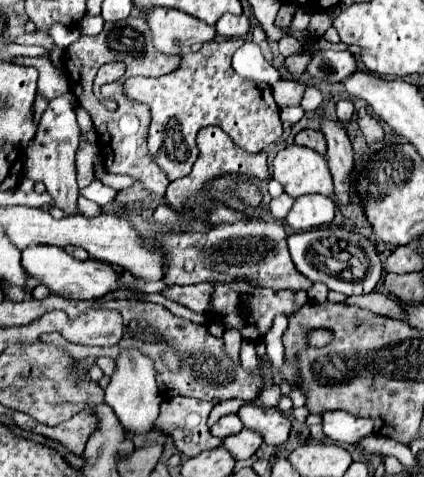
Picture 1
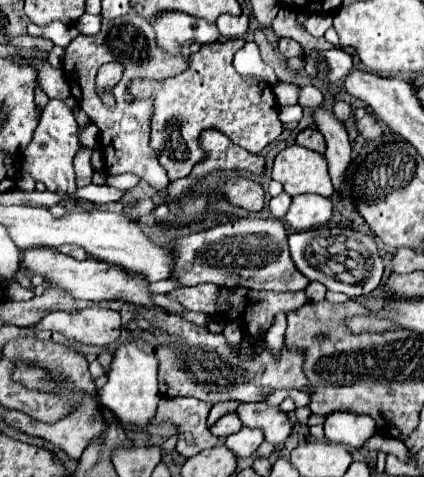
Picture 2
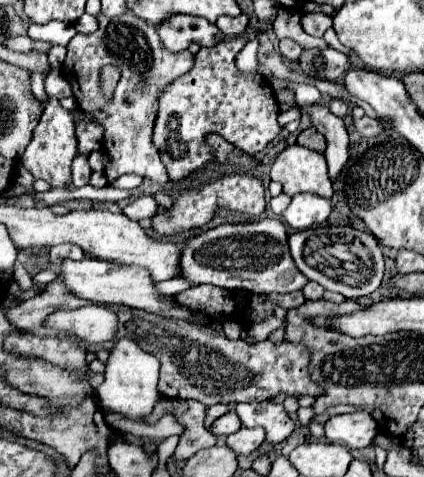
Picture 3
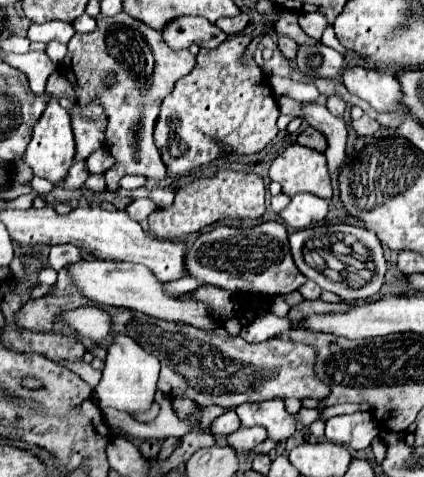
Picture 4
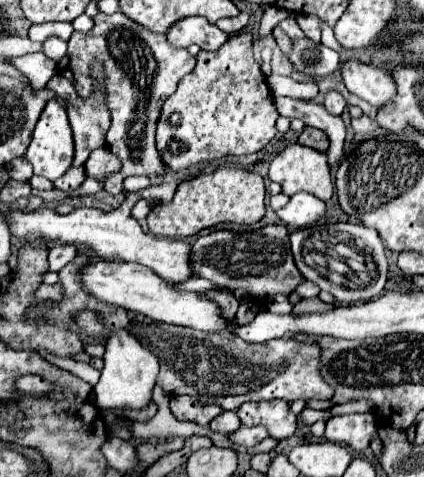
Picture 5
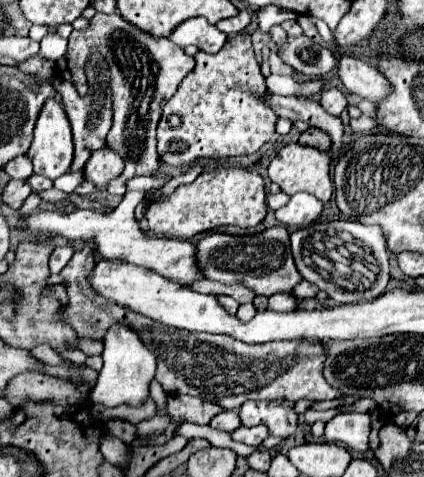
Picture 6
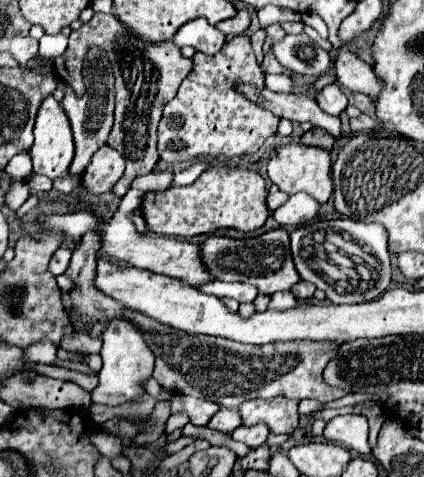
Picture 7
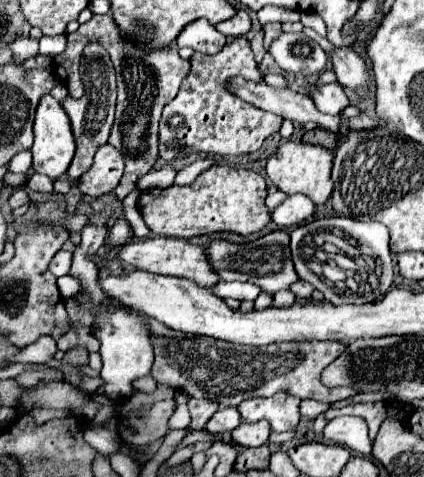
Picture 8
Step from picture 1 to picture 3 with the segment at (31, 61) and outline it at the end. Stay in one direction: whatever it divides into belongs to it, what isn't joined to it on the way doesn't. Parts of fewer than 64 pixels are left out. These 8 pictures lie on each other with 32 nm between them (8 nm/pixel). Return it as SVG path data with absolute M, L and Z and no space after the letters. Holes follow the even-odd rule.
M59 68L48 72L44 81L44 90L49 98L62 99L73 96L71 85Z

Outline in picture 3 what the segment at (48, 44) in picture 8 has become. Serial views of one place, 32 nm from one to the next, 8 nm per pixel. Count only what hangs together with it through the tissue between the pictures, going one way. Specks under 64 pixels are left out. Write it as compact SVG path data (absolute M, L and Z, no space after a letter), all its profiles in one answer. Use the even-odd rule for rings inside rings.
M54 44L54 46L48 50L48 62L50 62L50 66L52 66L52 68L58 68L60 62L64 60L64 56L66 56L66 48Z

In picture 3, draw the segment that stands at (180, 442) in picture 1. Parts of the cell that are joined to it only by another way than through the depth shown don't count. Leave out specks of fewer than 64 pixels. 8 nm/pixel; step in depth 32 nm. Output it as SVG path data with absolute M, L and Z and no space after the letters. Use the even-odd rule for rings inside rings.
M170 398L164 402L158 402L150 416L145 418L147 423L156 423L164 412L170 412L178 424L184 426L184 432L180 434L180 442L176 446L176 458L188 460L202 448L212 448L216 444L216 436L206 430L204 418L206 418L206 406L198 400L182 400L182 398Z

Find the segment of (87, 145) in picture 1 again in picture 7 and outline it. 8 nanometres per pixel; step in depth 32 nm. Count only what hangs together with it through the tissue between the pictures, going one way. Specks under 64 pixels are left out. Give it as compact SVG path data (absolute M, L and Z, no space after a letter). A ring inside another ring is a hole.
M68 174L68 176L64 176L64 178L56 178L56 180L54 180L54 188L60 190L60 192L64 192L64 194L70 194L74 188L80 186L80 180L82 180L82 176L72 176L72 174Z

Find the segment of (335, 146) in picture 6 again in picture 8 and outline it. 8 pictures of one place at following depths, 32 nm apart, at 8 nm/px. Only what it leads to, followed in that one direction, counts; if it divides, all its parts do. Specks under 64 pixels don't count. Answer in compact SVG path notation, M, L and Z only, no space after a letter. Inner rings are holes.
M234 78L232 84L228 84L228 88L242 100L248 100L250 104L256 104L258 108L274 112L282 118L314 122L316 126L328 132L340 130L340 115L328 116L320 112L316 104L312 104L312 98L308 94L300 94L292 90L274 90L266 82L254 84L242 78Z

